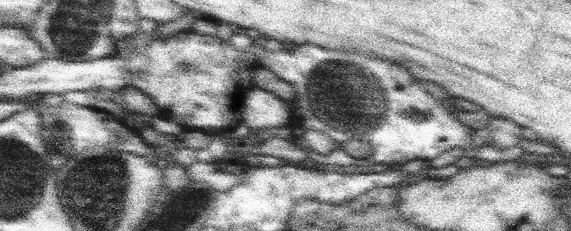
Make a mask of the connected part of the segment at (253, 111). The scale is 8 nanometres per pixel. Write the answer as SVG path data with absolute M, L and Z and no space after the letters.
M253 84L241 113L243 129L270 129L284 127L290 121L288 102L271 91Z

